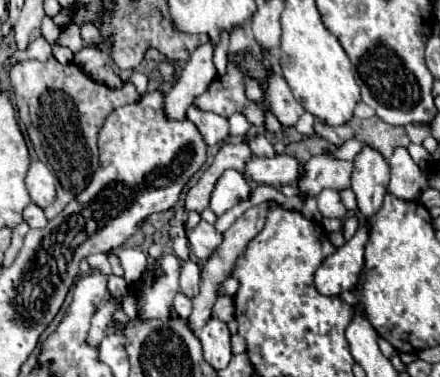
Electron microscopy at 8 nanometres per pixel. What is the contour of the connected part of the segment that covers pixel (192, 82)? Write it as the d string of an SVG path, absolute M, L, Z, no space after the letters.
M214 43L198 45L192 53L188 63L182 69L182 75L172 85L172 89L164 95L164 113L170 121L184 121L186 111L192 105L198 93L204 93L210 81L218 75L214 63Z

